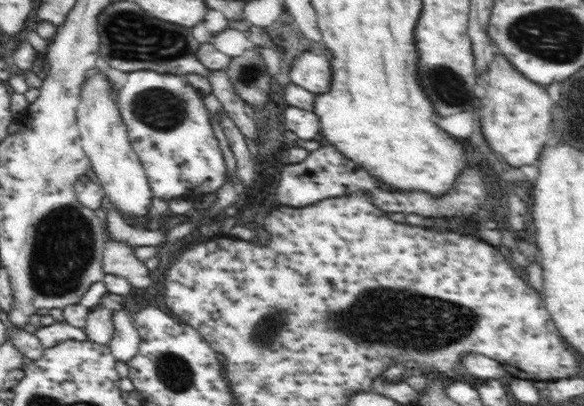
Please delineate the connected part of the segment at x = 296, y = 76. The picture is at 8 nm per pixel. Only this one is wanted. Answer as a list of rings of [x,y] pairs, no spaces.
[[[303,47],[294,58],[289,71],[290,81],[314,94],[327,93],[333,78],[327,56],[315,55]]]

